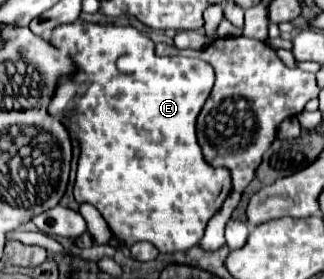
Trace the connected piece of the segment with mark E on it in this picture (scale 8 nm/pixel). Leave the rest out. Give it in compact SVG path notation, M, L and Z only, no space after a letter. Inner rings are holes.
M76 20L56 26L46 40L56 48L64 48L76 64L74 74L64 76L56 84L48 106L48 112L64 124L70 138L80 146L74 184L76 202L92 204L124 248L146 240L166 254L198 244L208 220L232 190L226 168L206 164L196 142L196 116L214 84L210 64L184 56L160 58L154 54L154 42L134 26L106 26ZM122 56L130 56L128 70L122 70L118 64Z

